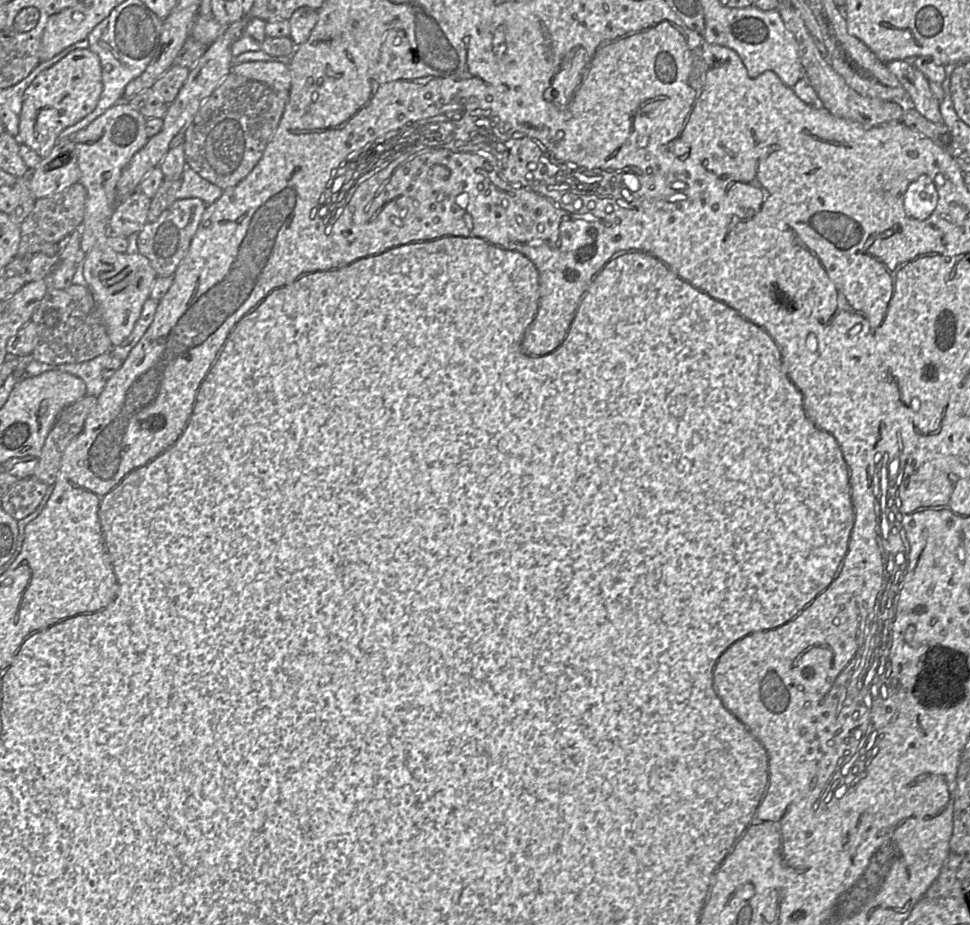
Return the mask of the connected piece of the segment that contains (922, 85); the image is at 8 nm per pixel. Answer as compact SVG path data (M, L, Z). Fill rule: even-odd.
M893 60L885 64L905 88L908 103L927 120L943 123L940 101L933 95L927 77L915 67L912 60Z

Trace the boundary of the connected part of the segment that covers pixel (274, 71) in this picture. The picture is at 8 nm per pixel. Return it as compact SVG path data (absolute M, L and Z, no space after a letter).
M251 61L232 65L231 72L247 79L266 83L278 90L291 87L288 66L281 62Z

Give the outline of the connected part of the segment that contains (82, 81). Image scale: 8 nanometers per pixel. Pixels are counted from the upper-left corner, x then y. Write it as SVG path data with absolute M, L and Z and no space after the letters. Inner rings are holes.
M89 48L69 53L52 67L43 70L25 90L16 140L32 148L42 159L47 157L60 133L96 108L102 90L99 56Z

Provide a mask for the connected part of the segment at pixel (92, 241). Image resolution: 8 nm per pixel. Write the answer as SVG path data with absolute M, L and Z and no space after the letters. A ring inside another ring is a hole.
M120 102L68 137L76 147L79 182L87 191L81 223L83 276L98 305L113 346L119 345L131 334L158 277L150 261L142 254L118 253L108 245L108 222L117 204L116 184L125 166L149 139L146 135L146 120L128 102Z

